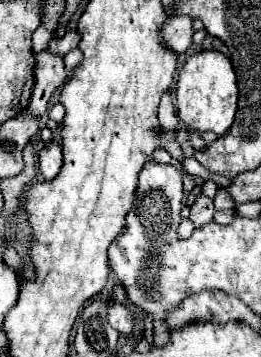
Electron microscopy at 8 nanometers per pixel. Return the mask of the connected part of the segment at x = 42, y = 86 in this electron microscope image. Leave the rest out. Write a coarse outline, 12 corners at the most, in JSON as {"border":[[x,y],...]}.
{"border":[[36,55],[28,113],[44,117],[52,93],[66,81],[64,57]]}

